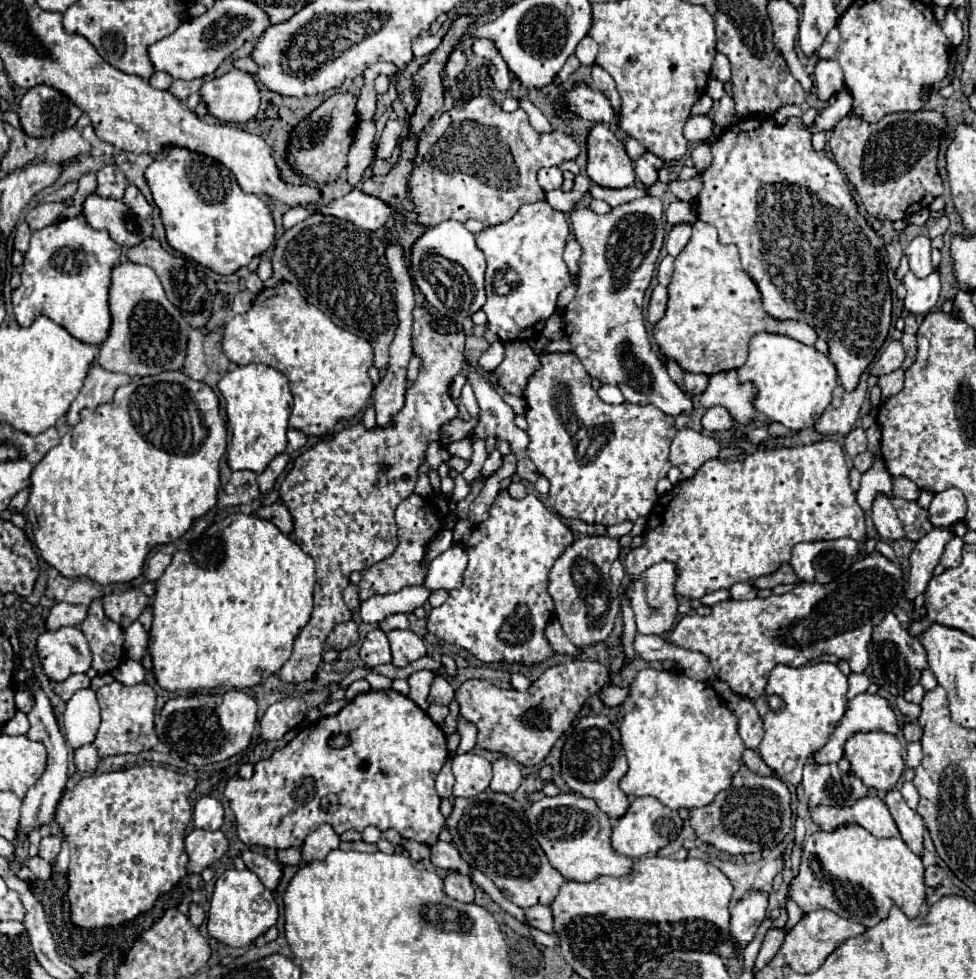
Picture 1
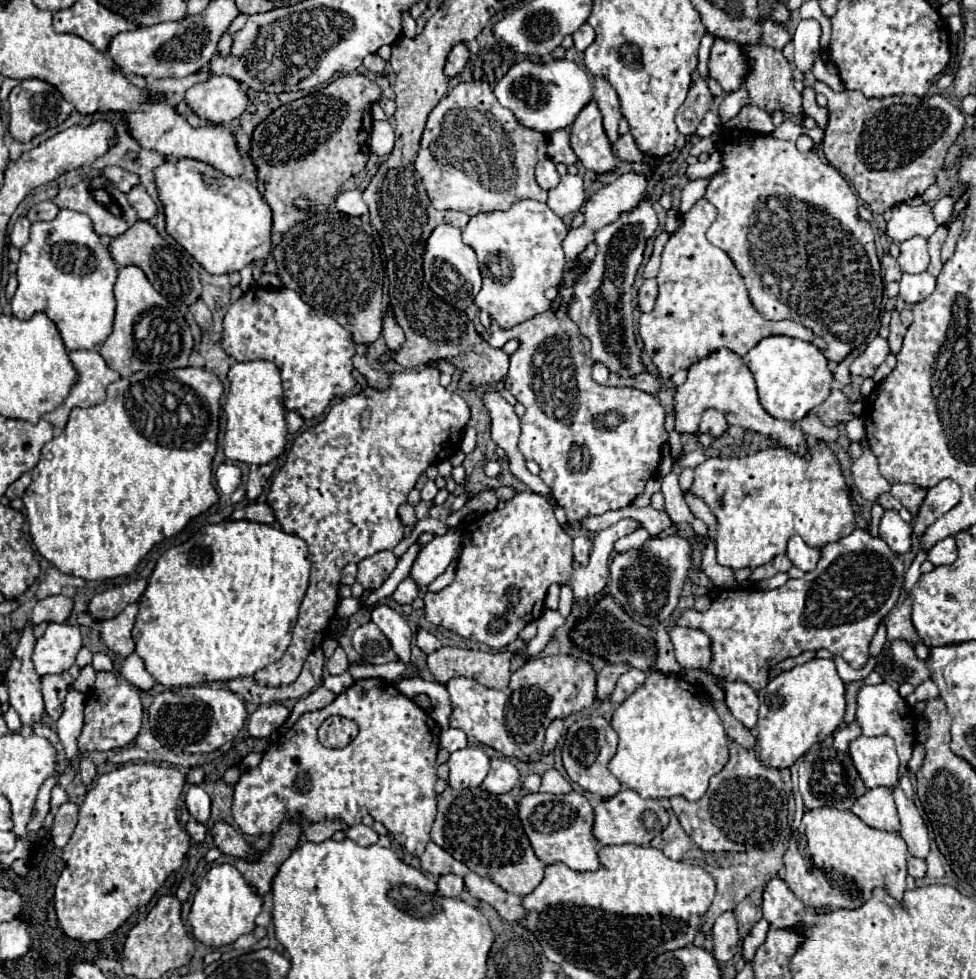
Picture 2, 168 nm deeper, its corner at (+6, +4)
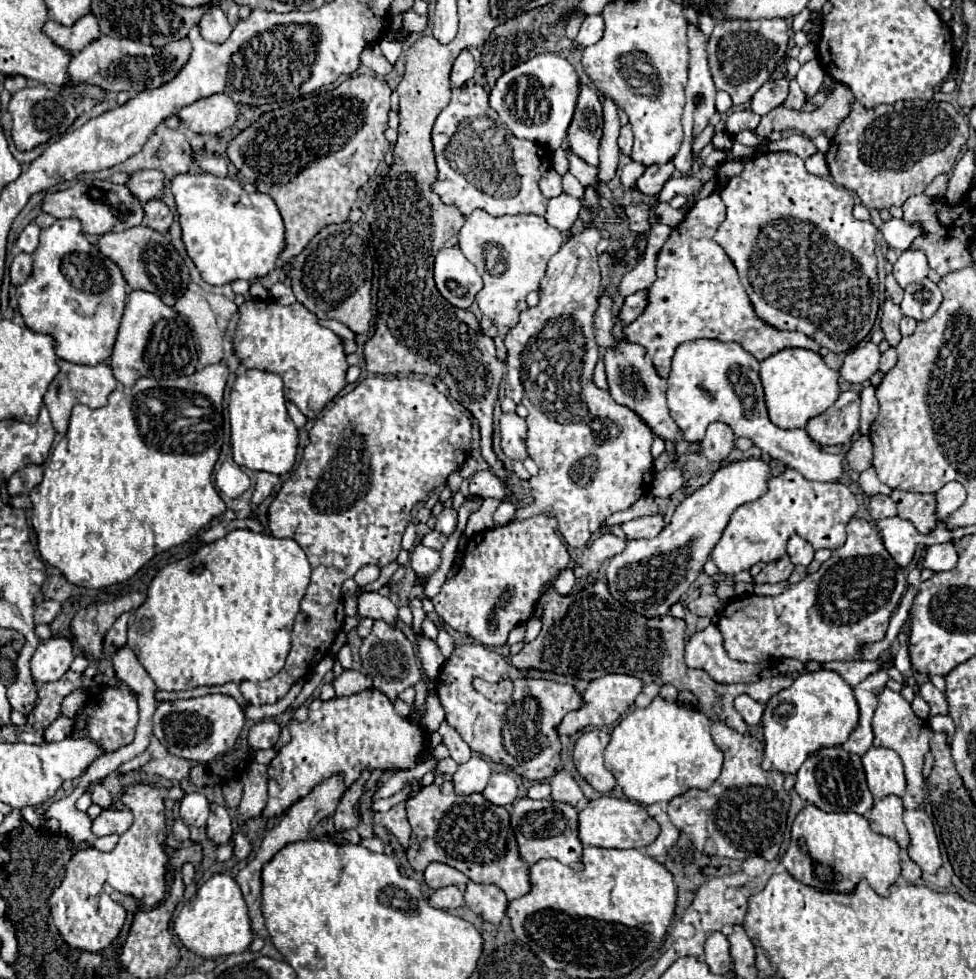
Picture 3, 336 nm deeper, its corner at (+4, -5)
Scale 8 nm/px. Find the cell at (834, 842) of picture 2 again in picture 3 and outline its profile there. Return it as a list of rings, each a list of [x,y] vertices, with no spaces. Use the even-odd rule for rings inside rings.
[[[815,806],[803,808],[791,830],[791,844],[781,864],[787,872],[805,886],[815,886],[825,892],[849,894],[857,882],[867,880],[879,896],[889,896],[889,886],[901,876],[901,848],[895,840],[875,834],[869,822],[855,812],[823,812]]]

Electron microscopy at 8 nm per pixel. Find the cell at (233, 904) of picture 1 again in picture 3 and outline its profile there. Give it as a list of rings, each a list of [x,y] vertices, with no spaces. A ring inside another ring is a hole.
[[[217,874],[209,878],[197,890],[197,894],[183,906],[173,928],[179,940],[185,944],[185,948],[189,948],[191,952],[203,958],[241,954],[253,942],[249,910],[245,906],[241,888],[237,886],[235,878],[231,878],[229,874]]]

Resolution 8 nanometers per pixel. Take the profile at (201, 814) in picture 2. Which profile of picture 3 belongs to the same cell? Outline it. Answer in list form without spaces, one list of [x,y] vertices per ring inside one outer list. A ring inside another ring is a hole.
[[[193,792],[181,800],[179,812],[187,826],[205,826],[207,816],[209,816],[209,802],[203,794]]]

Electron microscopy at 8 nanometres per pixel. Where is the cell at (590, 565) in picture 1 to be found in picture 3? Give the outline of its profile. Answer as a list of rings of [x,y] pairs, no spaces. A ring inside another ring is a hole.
[[[643,516],[643,518],[635,518],[631,522],[625,522],[623,532],[627,534],[627,540],[655,538],[663,530],[663,526],[665,526],[663,516]]]

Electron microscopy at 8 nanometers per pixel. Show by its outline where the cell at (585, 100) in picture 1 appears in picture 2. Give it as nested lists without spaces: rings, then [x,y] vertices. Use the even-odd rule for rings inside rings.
[[[529,59],[515,63],[493,89],[497,101],[511,109],[517,121],[539,133],[553,133],[557,129],[569,127],[577,113],[591,101],[593,85],[587,79],[585,69],[569,59],[553,59],[549,63],[533,63]]]

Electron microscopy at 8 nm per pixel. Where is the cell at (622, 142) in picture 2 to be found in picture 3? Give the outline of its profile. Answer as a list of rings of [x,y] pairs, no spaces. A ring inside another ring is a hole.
[[[623,126],[621,128],[621,136],[619,136],[619,148],[625,156],[631,156],[631,148],[633,148],[633,134],[631,134],[631,126]]]

